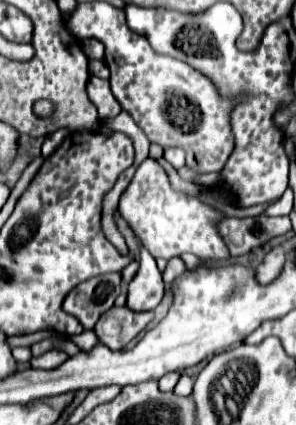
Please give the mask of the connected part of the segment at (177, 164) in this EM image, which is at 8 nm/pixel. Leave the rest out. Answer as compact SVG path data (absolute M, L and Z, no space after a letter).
M168 148L164 152L164 158L166 158L166 162L170 162L174 166L174 170L180 170L184 166L184 152L178 148Z

